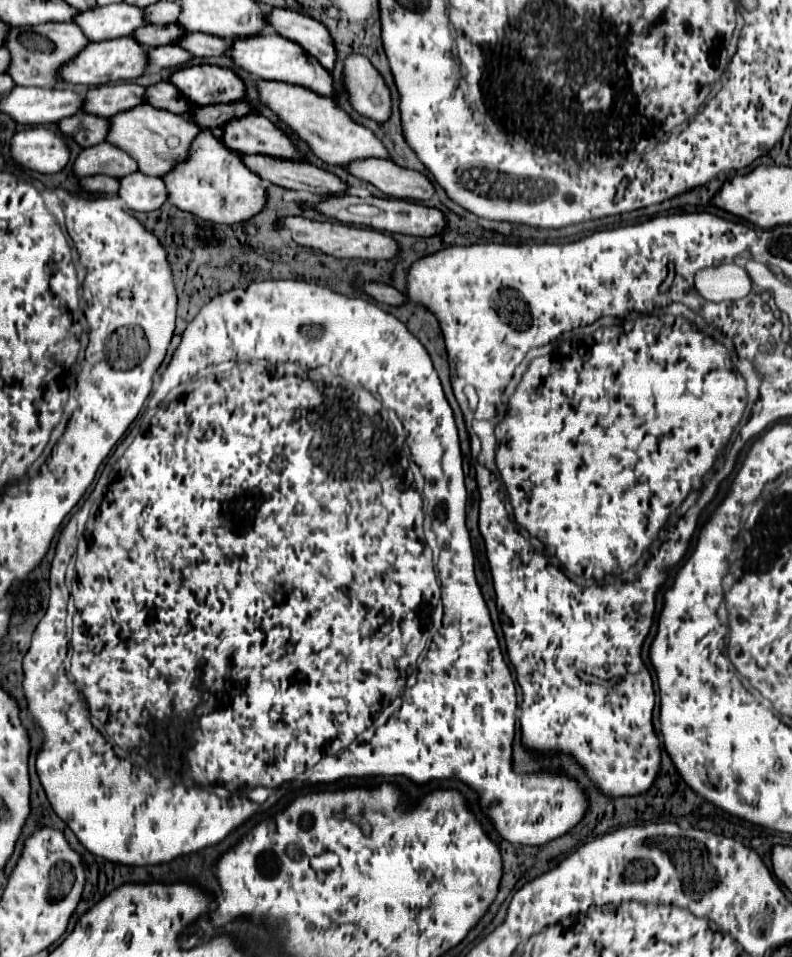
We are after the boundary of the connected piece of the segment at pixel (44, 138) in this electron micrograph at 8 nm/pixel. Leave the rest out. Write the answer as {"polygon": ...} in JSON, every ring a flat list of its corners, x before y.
{"polygon":[[34,127,14,133,10,155,18,165,36,173,58,173,66,167,70,151,58,131]]}

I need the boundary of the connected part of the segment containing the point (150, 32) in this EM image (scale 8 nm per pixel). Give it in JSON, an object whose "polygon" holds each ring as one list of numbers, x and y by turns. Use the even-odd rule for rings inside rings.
{"polygon":[[176,23,170,25,146,25,134,31,134,39,146,47,158,47,158,45,170,45,174,43,184,31,178,29]]}

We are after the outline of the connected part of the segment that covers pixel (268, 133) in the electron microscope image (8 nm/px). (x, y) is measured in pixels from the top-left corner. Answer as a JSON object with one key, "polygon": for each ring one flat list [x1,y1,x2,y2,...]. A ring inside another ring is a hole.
{"polygon":[[244,115,234,117,224,123,224,145,238,153,264,153,264,155,282,155,286,159,300,159,292,141,274,127,266,117,260,115]]}

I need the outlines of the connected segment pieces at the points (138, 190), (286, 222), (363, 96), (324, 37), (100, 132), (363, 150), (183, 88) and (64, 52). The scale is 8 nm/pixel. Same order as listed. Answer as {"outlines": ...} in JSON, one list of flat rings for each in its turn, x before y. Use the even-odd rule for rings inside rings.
{"outlines":[[[136,171,120,179,118,197,130,211,148,213,166,201,166,187,160,177,148,177]],[[284,217,282,219,282,229,290,229,294,243,318,249,326,255,338,257,338,259,390,259,398,253,398,245,390,235,378,233,374,229,358,229,350,227,344,223,334,223,334,221,312,221,306,217]],[[350,53,344,59,342,83,348,89,352,107,362,117,374,119,378,123,384,123,390,117,390,91,384,85,380,73,364,55]],[[272,9,266,13,266,23,282,37,302,45,302,49,318,59,318,63,326,69,332,69,334,65,334,45,330,41,330,35,322,23,316,19,290,11,290,9]],[[76,113,74,117,66,117,64,121,58,121,60,133,74,137,74,141,86,149,92,145,98,145,106,139,108,133,108,119,88,115,88,113]],[[256,79,256,91,258,91,260,101,282,123,286,123,290,131,298,135,310,147,310,151,316,157,320,157,324,163,346,165,348,161,362,159,362,157,390,159,382,141,376,139,376,135,370,129,354,123,342,109,334,105,330,97,322,97,300,85,290,85,284,81,266,81,266,79]],[[194,65,178,69,170,75,172,85,192,105,234,103,244,97,244,85,230,69,214,65]],[[42,23,42,25,24,25,24,27,10,27,6,33,4,47,10,51,10,65,8,75,14,79,16,85,24,87,52,87,58,83,56,69,58,65,66,63,74,53,78,53,88,39,74,23]]]}

